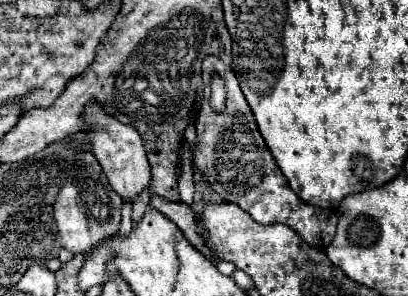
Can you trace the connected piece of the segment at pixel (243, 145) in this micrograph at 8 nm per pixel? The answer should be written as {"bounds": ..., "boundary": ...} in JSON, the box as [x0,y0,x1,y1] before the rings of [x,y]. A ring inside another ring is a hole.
{"bounds":[193,57,337,251],"boundary":[[[207,57],[203,61],[203,81],[205,81],[205,97],[203,97],[201,113],[197,117],[197,141],[199,143],[193,149],[195,167],[205,175],[209,185],[215,189],[215,193],[219,193],[227,203],[239,205],[257,223],[289,225],[311,247],[321,249],[321,251],[327,249],[337,229],[337,215],[333,215],[333,211],[329,209],[307,205],[289,189],[287,179],[283,177],[277,163],[273,163],[273,157],[257,129],[257,123],[239,89],[239,81],[235,73],[227,65],[223,65],[221,59]],[[213,75],[227,77],[227,109],[223,111],[223,115],[215,113],[207,101],[209,83]]]}

